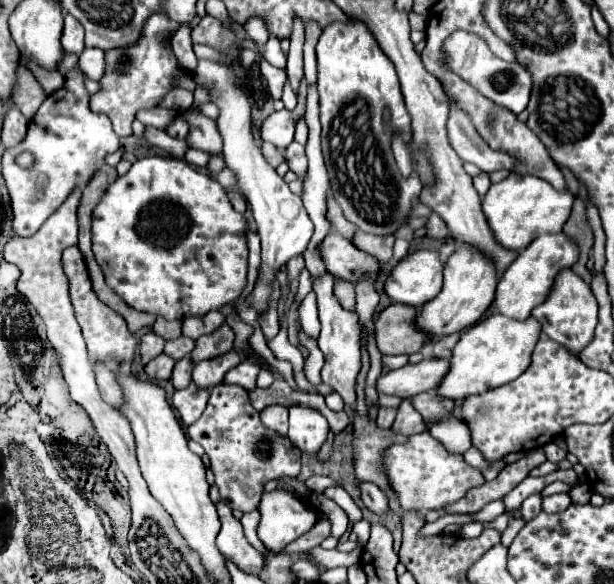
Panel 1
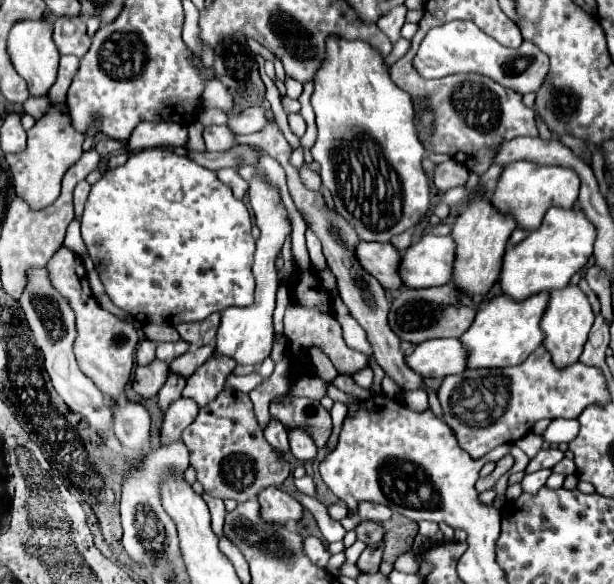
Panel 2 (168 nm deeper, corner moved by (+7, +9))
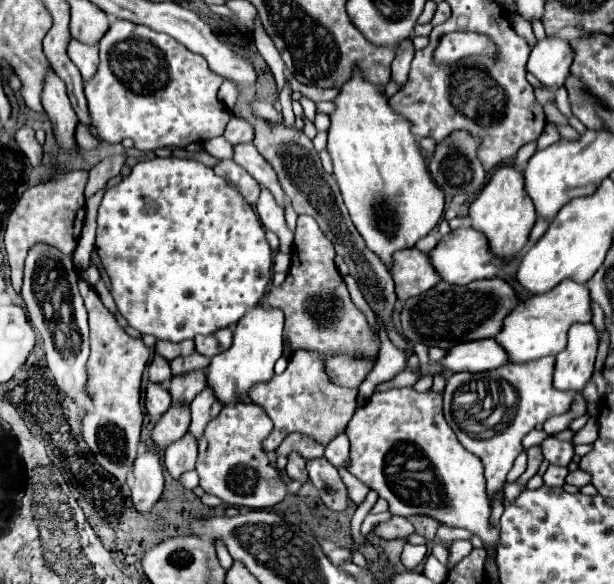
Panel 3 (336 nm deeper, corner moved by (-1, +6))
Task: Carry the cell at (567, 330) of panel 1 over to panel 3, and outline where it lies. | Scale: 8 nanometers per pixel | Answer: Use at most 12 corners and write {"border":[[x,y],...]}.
{"border":[[572,324],[556,356],[554,386],[580,392],[596,360],[598,332]]}

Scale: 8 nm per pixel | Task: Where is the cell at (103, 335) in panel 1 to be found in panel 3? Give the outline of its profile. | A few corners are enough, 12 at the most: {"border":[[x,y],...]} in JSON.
{"border":[[78,280],[90,320],[82,436],[126,480],[150,350]]}

